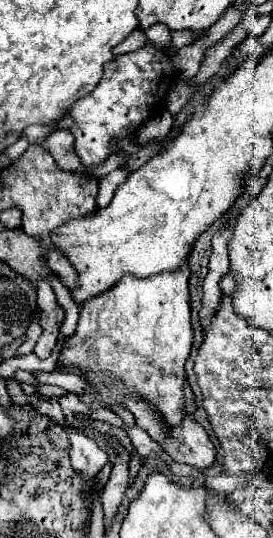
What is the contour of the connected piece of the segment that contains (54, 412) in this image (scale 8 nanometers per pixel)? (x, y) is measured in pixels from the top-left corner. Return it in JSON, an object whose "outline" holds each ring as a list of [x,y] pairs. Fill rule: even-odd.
{"outline":[[[56,398],[40,400],[37,403],[37,407],[41,414],[49,416],[57,424],[70,426],[69,422],[65,419],[65,415]]]}

